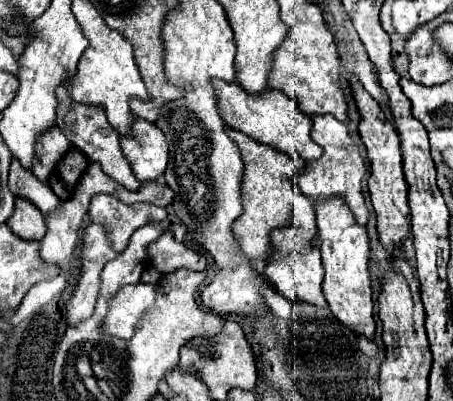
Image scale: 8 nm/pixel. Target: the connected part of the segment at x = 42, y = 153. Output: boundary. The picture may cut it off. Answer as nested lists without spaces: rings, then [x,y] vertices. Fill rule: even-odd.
[[[51,126],[51,130],[47,130],[47,134],[43,134],[43,138],[39,138],[37,142],[37,152],[35,152],[35,162],[31,166],[31,172],[47,182],[55,164],[63,158],[63,154],[69,150],[69,140],[63,136],[63,132],[57,126]]]

